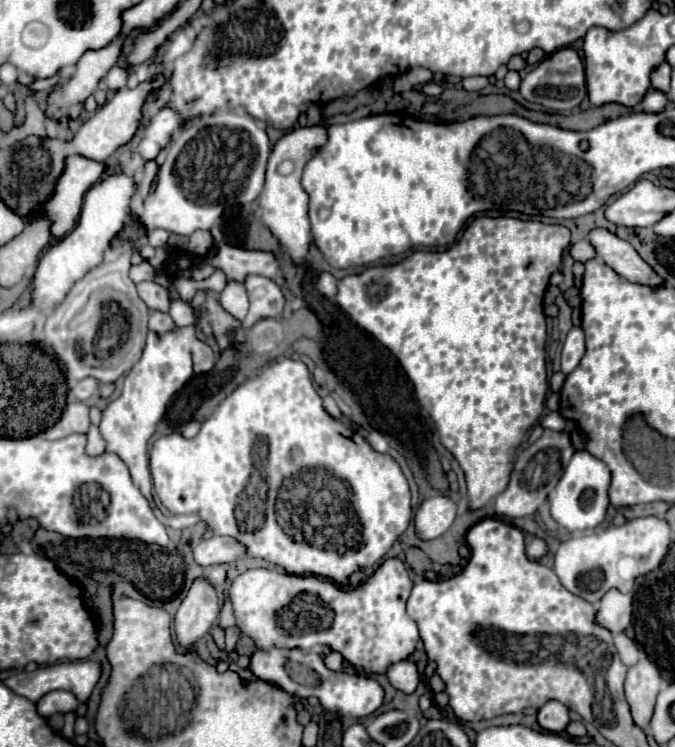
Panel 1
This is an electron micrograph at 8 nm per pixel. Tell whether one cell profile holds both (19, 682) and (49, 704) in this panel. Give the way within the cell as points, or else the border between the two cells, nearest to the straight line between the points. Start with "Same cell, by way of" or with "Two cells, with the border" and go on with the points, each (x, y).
Two cells, with the border (35, 702), (38, 702), (42, 695), (45, 695), (50, 691), (66, 690), (71, 691), (73, 695), (77, 697), (79, 704)

